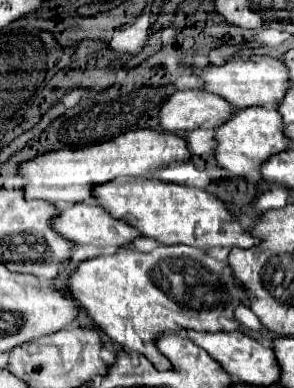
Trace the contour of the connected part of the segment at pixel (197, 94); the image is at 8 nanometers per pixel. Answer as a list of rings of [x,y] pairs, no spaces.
[[[177,91],[173,93],[159,113],[161,127],[169,133],[193,129],[217,129],[229,115],[237,111],[221,95],[209,91]]]

